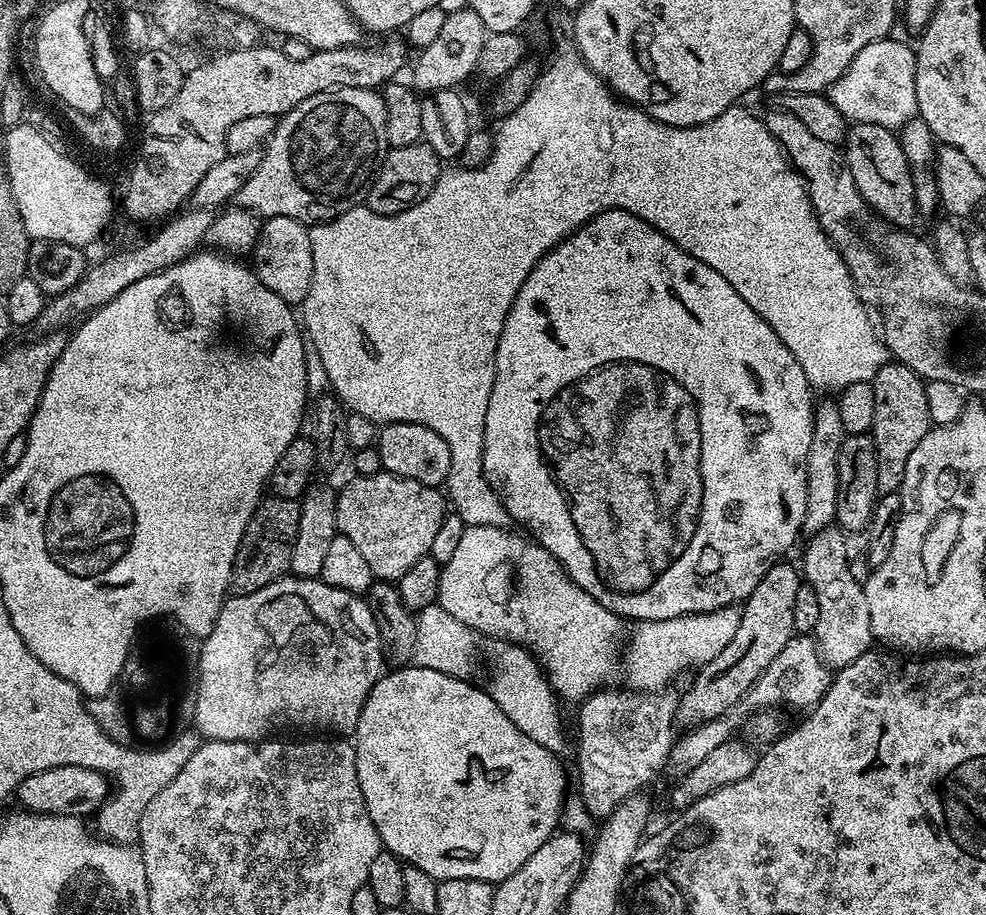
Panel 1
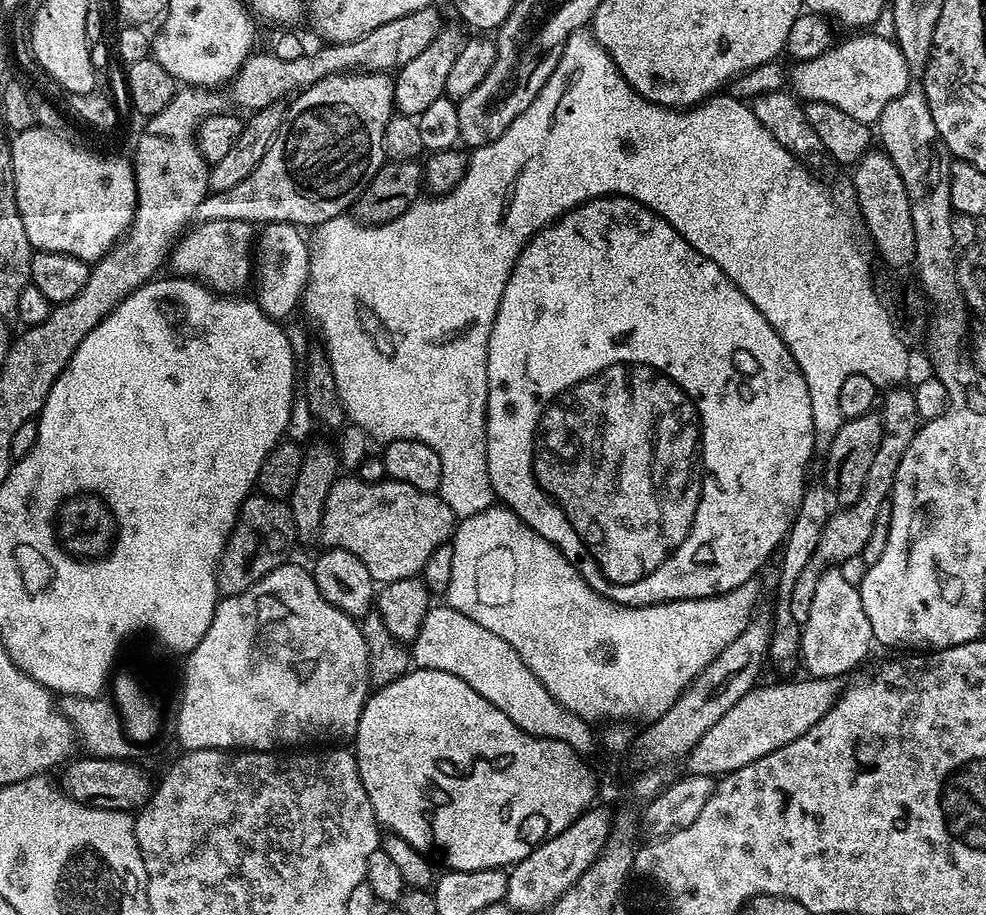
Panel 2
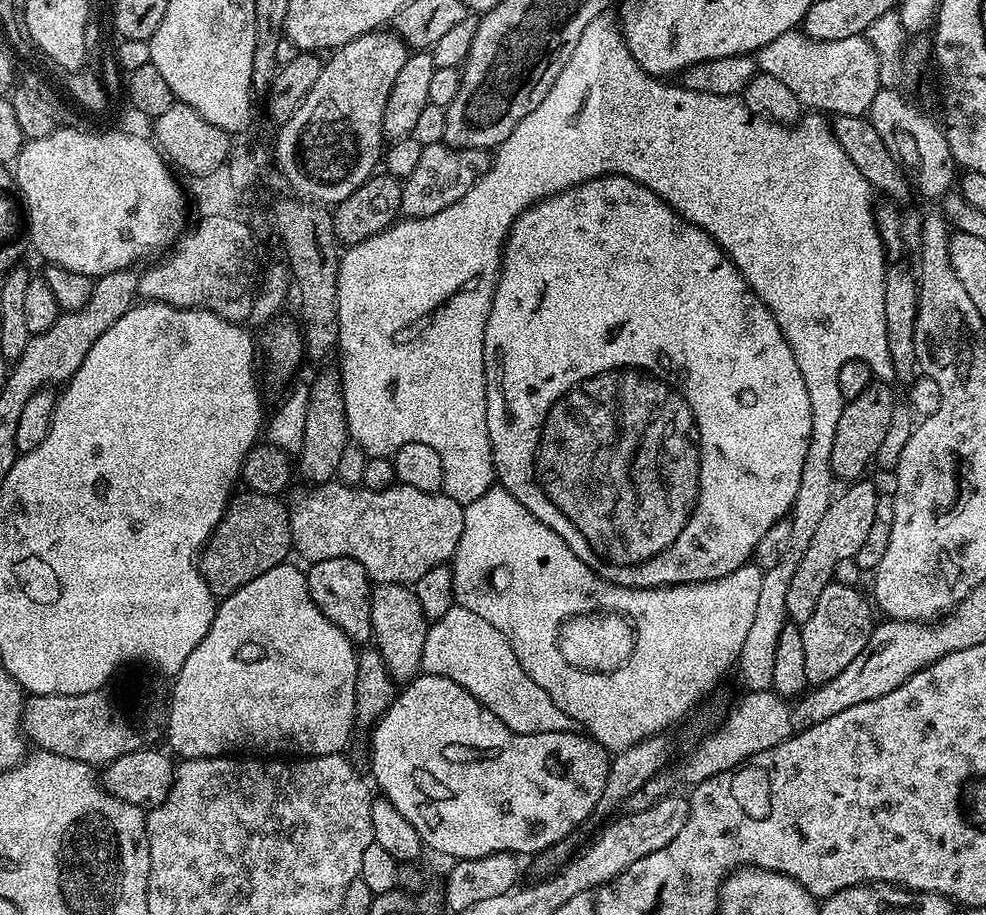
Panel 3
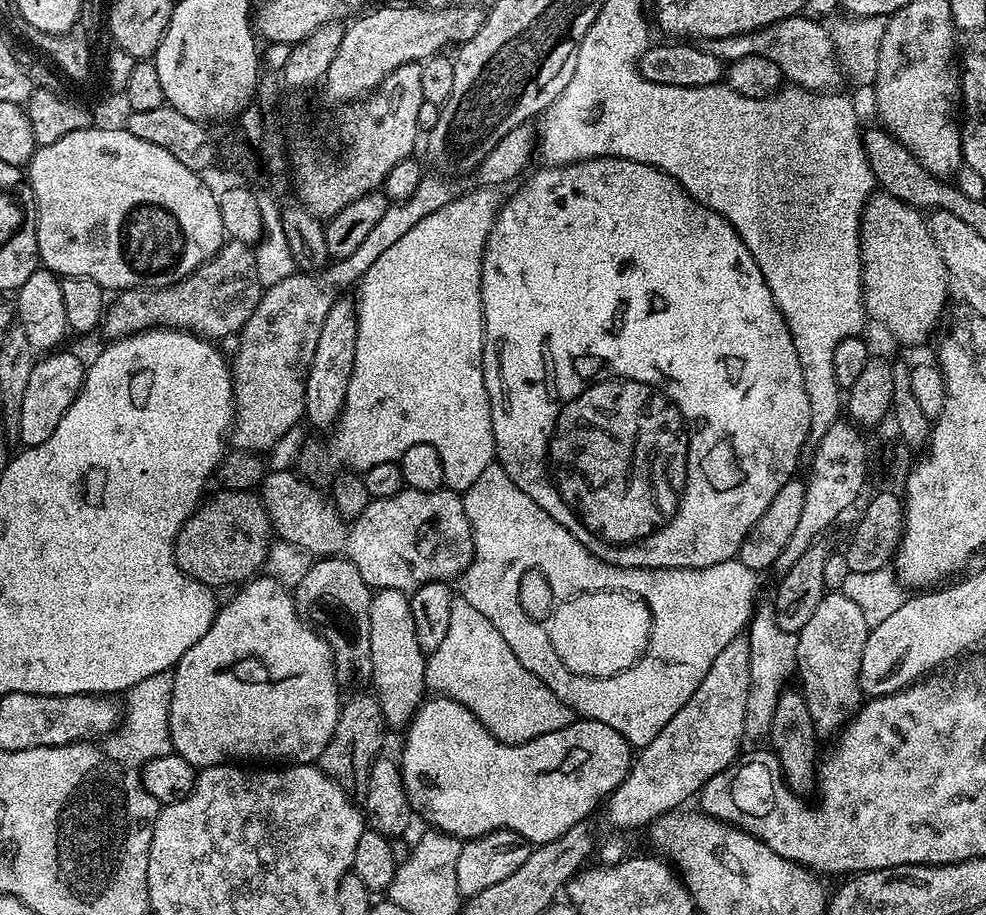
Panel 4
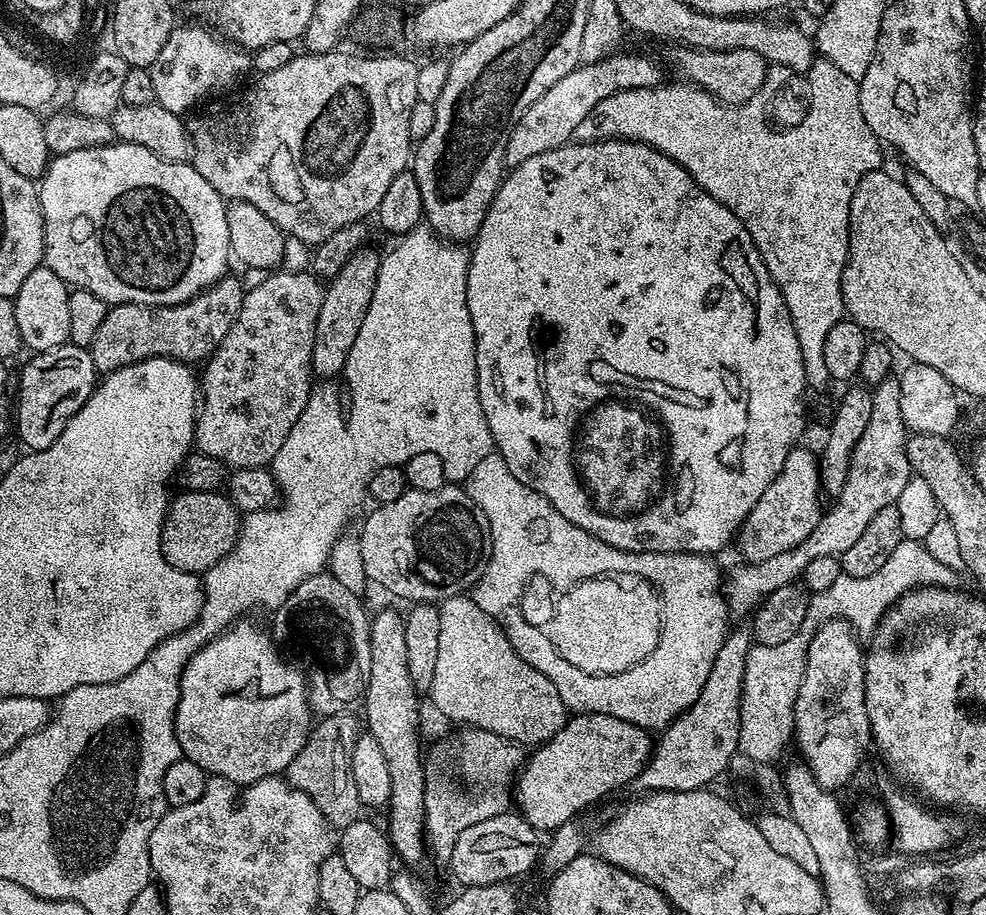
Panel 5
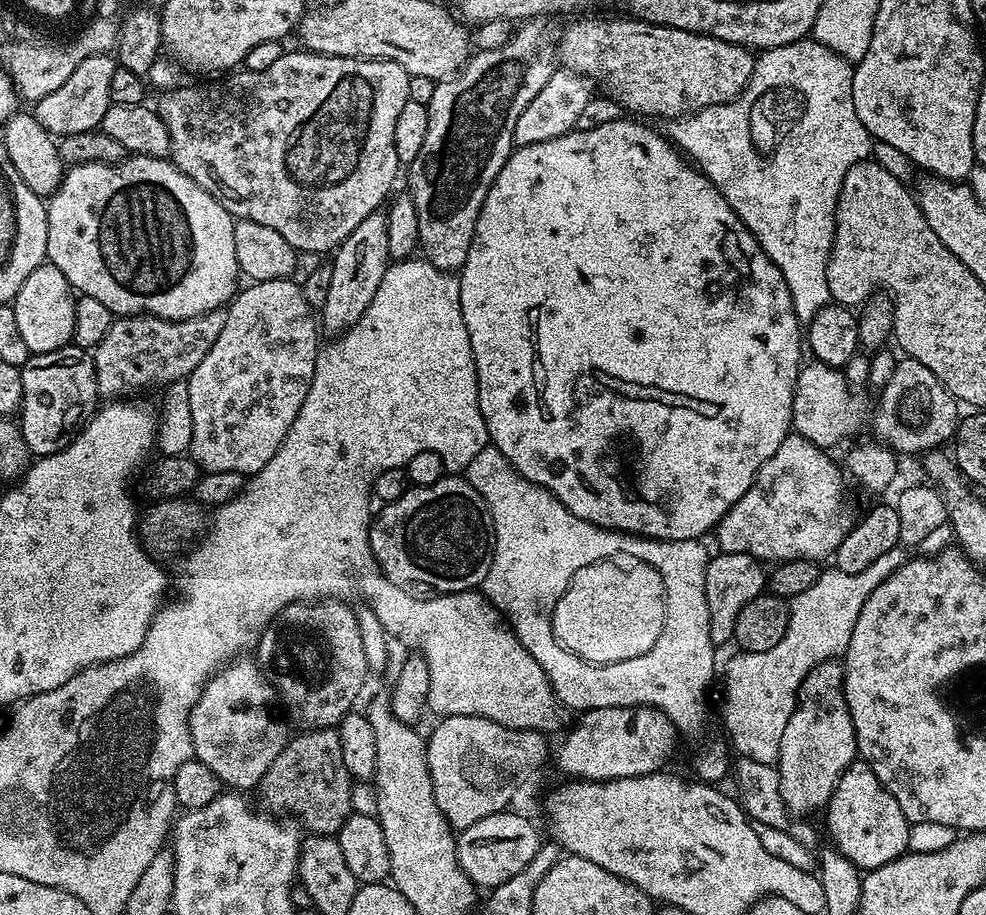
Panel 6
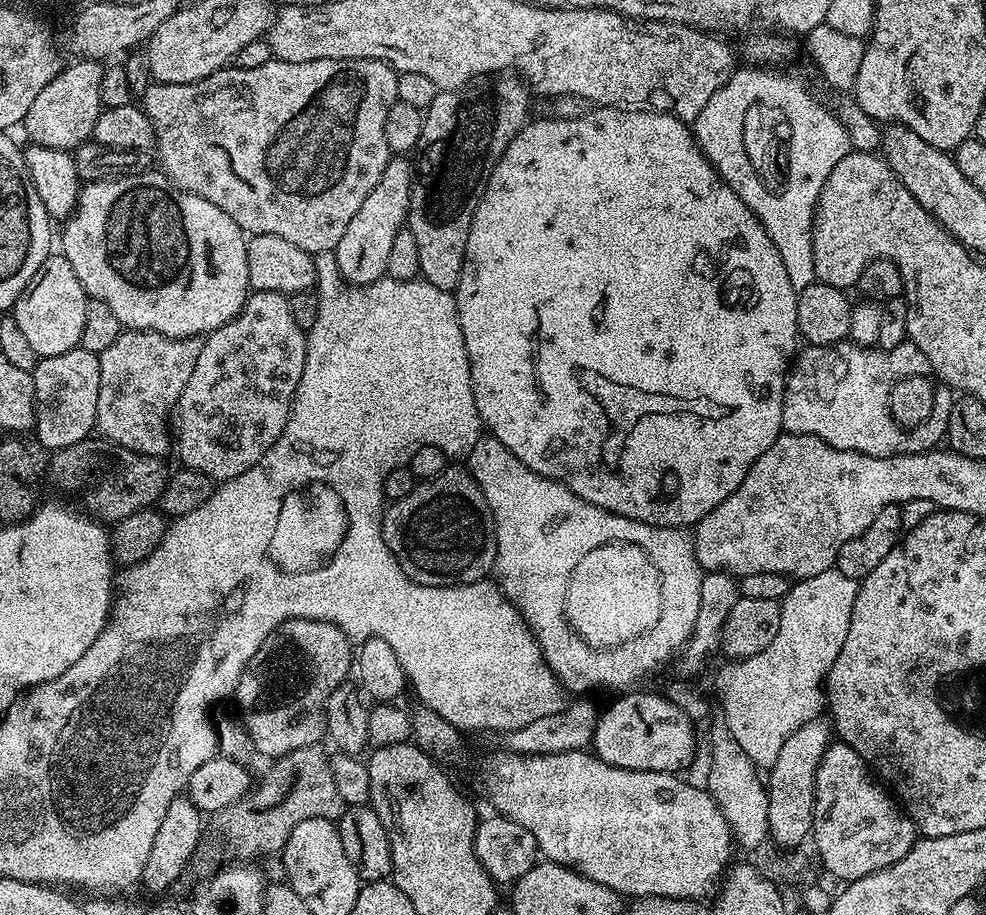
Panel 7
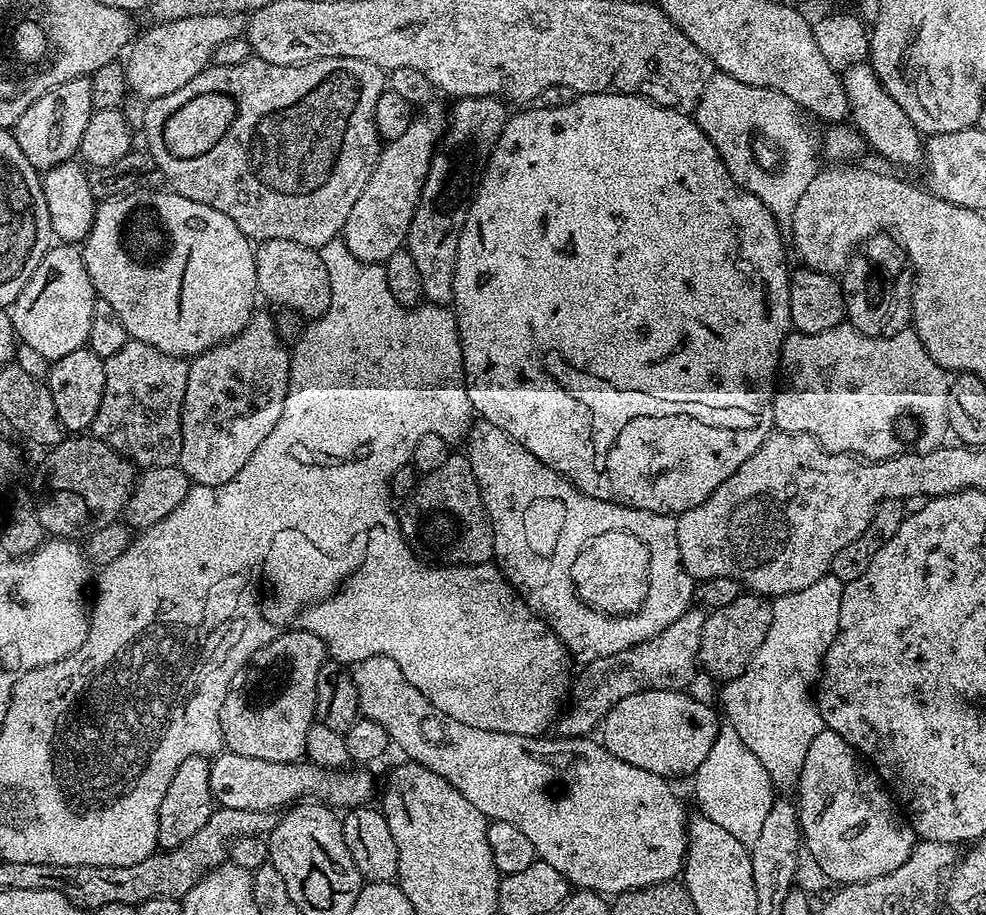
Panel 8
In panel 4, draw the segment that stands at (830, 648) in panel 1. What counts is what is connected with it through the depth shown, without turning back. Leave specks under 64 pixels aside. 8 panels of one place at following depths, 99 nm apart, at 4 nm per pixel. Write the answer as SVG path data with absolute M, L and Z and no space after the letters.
M832 590L824 595L822 602L818 602L818 610L814 610L810 622L806 622L806 626L802 626L802 630L795 637L796 663L794 668L798 676L800 672L798 688L804 693L804 701L810 710L810 718L821 737L828 735L831 737L833 734L839 733L840 729L862 707L860 667L862 666L862 654L866 650L866 638L869 631L862 610L850 598L844 596L843 592Z

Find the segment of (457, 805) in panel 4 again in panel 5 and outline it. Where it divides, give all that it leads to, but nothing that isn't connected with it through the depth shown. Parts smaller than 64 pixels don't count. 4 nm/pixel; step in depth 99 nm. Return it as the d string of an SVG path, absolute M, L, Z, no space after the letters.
M585 712L573 715L544 744L535 749L536 752L527 757L514 781L514 804L519 815L523 816L537 833L551 834L561 828L572 816L579 814L583 808L596 804L603 796L619 790L623 784L631 785L646 765L654 747L654 740L649 729L639 728L622 718L610 718L610 714L586 714Z

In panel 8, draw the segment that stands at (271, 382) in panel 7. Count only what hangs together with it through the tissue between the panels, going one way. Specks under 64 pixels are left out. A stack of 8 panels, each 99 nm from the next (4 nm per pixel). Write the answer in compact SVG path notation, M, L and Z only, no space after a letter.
M257 310L252 313L250 322L234 338L224 340L220 344L215 344L213 348L208 348L204 352L199 352L197 356L191 357L188 366L188 377L186 378L186 394L182 402L182 454L180 455L179 468L188 475L192 484L201 484L202 486L222 486L222 482L230 482L246 462L250 462L250 454L258 450L258 445L266 439L266 434L274 430L278 418L282 418L282 406L286 406L286 394L288 393L288 383L290 382L290 362L292 353L286 347L283 340L280 339L276 329L275 315L267 316L263 310Z

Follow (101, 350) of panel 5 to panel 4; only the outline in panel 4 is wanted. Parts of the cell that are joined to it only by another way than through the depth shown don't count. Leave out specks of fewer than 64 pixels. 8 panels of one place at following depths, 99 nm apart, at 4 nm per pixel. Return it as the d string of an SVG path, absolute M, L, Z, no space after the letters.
M228 240L210 260L176 284L165 288L127 288L125 292L115 293L105 309L102 331L108 338L119 338L145 332L147 328L181 328L184 332L220 342L223 336L235 337L239 333L250 314L254 314L254 306L258 306L261 291L258 274L255 272L253 249L237 240Z

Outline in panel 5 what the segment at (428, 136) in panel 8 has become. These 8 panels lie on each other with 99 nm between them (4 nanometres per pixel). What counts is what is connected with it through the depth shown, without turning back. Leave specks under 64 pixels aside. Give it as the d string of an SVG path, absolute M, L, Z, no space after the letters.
M362 246L346 258L346 266L324 288L324 301L318 314L314 350L312 351L312 374L316 378L336 378L343 373L350 346L358 338L364 320L368 317L370 302L374 298L374 286L378 282L378 270L382 259L381 253L369 246Z

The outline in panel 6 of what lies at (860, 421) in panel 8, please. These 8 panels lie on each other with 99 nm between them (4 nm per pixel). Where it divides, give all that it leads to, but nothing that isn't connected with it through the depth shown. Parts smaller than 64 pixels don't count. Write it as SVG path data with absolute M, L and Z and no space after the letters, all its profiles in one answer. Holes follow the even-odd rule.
M901 359L890 382L879 389L878 396L880 401L877 402L876 413L872 416L872 428L877 432L876 436L893 452L923 454L947 445L947 440L949 443L955 437L958 427L958 401L945 390L938 377L930 374L926 366L922 366L922 362ZM819 362L805 363L800 369L794 390L792 427L795 435L831 449L831 444L852 436L860 428L860 404L852 397L853 389L839 368L831 368ZM924 403L928 403L928 413L925 416Z

